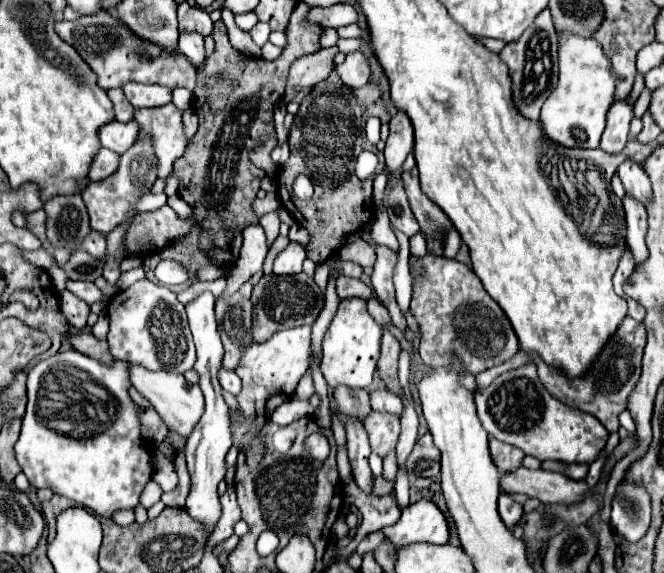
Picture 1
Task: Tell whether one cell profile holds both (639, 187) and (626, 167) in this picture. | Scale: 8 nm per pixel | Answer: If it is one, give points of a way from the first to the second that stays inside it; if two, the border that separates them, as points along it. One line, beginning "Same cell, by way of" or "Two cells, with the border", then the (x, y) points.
Same cell, by way of (628, 174)

